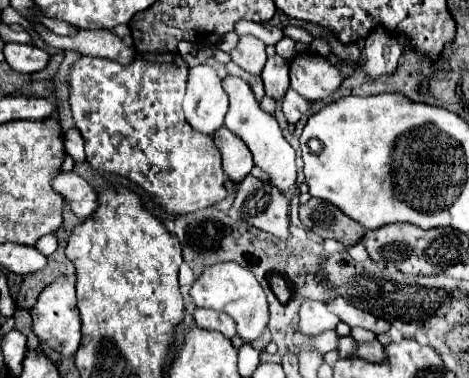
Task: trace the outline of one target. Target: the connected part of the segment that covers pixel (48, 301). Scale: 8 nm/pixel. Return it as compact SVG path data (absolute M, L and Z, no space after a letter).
M59 276L55 282L51 282L37 298L35 306L31 308L33 318L33 332L39 336L41 342L47 342L53 350L57 350L63 356L73 356L81 342L81 318L77 310L75 300L75 282L67 276Z

